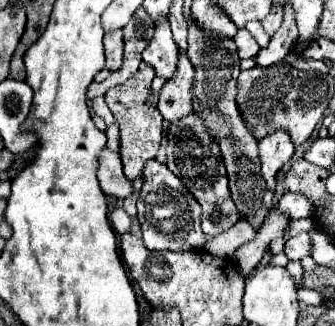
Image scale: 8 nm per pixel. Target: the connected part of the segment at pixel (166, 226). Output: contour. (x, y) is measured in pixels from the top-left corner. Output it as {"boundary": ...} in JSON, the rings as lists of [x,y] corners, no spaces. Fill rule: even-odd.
{"boundary":[[[149,160],[143,168],[143,188],[137,200],[137,220],[141,224],[143,242],[149,250],[193,252],[201,250],[207,242],[201,230],[201,206],[193,194],[185,190],[181,180],[157,160]]]}

